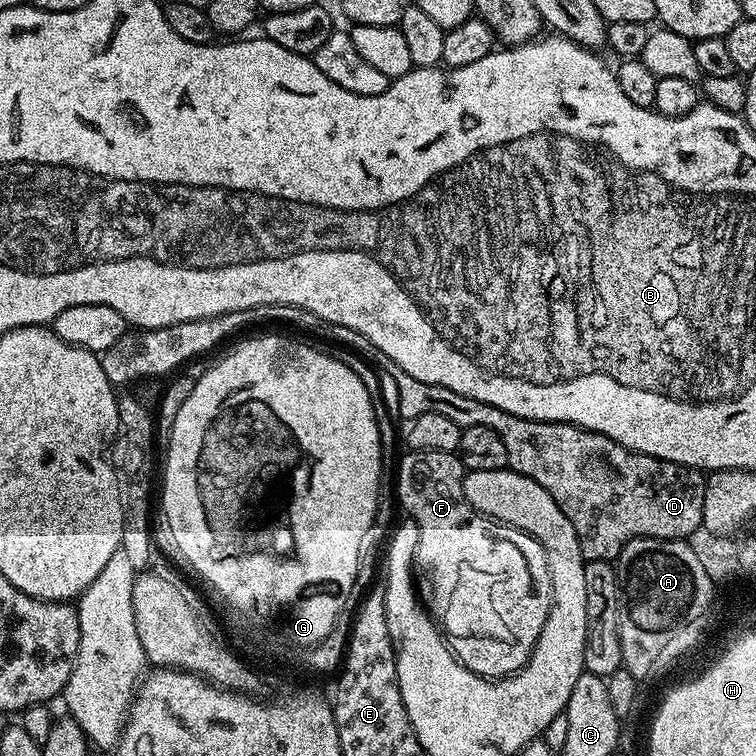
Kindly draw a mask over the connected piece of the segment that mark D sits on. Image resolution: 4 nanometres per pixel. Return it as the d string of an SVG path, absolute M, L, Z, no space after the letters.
M267 304L266 306L254 306L250 310L238 310L237 312L230 312L228 314L222 314L221 316L215 316L209 320L191 320L190 322L182 322L181 324L175 324L174 326L166 326L165 328L146 328L143 330L128 330L125 331L122 338L118 338L118 342L114 342L114 346L110 346L110 350L99 353L100 365L102 370L106 374L106 378L114 386L121 386L120 384L132 384L135 380L140 380L143 376L164 376L167 372L175 373L176 367L179 364L184 364L187 360L192 360L195 356L200 356L203 352L208 352L211 348L219 346L223 340L231 338L235 332L240 332L243 328L248 328L251 324L293 324L300 332L309 332L312 336L321 336L324 340L337 340L338 343L344 344L340 346L347 346L351 351L358 353L359 356L363 356L364 361L371 364L376 369L377 373L386 375L392 379L392 384L396 387L396 404L394 400L394 408L398 413L400 411L399 419L407 422L418 418L418 414L442 414L445 418L450 418L450 422L454 422L461 430L474 426L475 424L481 424L482 426L490 426L490 430L498 430L498 434L502 438L502 442L506 442L506 454L508 455L508 468L513 472L522 474L526 478L530 478L534 482L538 482L538 486L542 486L542 490L546 490L546 494L550 494L550 498L554 498L554 502L558 502L558 510L562 510L562 514L566 514L566 518L570 518L570 522L574 526L574 534L578 534L578 542L580 543L580 549L584 555L585 561L589 560L606 560L609 562L615 561L616 557L620 555L620 551L627 545L628 541L638 538L639 536L649 536L650 538L658 538L659 540L683 540L687 541L692 532L698 530L698 528L704 522L704 486L706 483L706 476L703 471L695 468L687 468L684 464L671 464L665 460L656 460L652 456L643 456L641 452L632 452L626 446L622 446L618 442L614 442L610 438L606 438L602 434L597 432L591 432L585 428L575 428L573 424L559 424L558 422L538 422L537 420L527 420L526 418L518 418L514 414L506 414L502 410L498 410L494 406L489 404L483 404L478 402L474 398L466 398L466 394L457 394L454 390L446 390L446 386L434 386L430 382L418 382L418 378L414 378L410 374L406 374L406 370L402 370L397 366L390 358L386 358L386 354L382 354L382 350L378 350L369 342L366 338L362 338L362 334L358 334L358 330L350 330L350 326L338 326L334 322L326 322L322 318L318 318L318 314L310 314L310 310L302 310L302 306L286 306L285 304Z

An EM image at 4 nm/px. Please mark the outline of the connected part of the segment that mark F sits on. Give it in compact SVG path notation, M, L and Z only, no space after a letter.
M405 451L405 456L398 460L396 474L396 492L400 495L400 504L405 508L407 515L418 526L418 546L416 547L416 564L424 569L419 569L418 576L418 596L425 608L428 609L429 616L436 621L441 633L449 641L456 661L466 670L470 670L476 676L486 676L489 678L503 678L513 676L519 668L527 664L532 648L538 642L538 634L542 634L542 626L546 626L546 618L552 609L552 575L546 554L542 546L530 534L521 532L519 528L502 524L499 520L493 520L490 516L476 511L472 503L466 498L464 493L464 478L466 469L464 463L460 461L456 452L414 452Z

